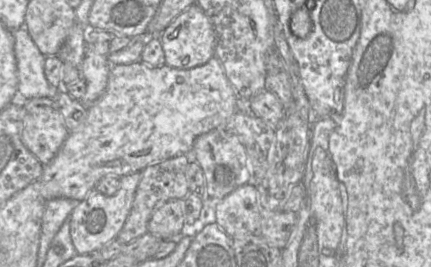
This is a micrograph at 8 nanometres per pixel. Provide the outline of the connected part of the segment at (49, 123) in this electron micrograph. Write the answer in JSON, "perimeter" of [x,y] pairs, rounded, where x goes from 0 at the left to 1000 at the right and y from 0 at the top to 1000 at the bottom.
{"perimeter":[[[93,363],[56,375],[56,408],[51,532],[104,622],[132,581],[162,491],[130,371]]]}

